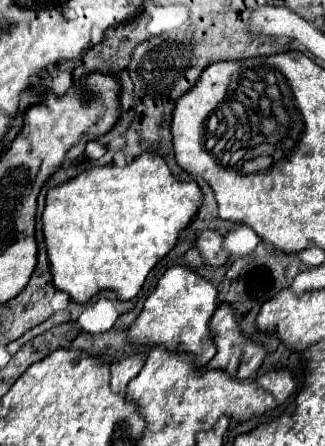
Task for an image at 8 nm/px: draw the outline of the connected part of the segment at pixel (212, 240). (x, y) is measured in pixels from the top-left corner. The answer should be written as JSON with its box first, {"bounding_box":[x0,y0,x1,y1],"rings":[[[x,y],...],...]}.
{"bounding_box":[195,230,227,266],"rings":[[[203,230],[197,234],[195,240],[195,248],[199,250],[199,254],[205,258],[207,264],[211,266],[221,266],[227,260],[227,250],[223,250],[221,246],[221,234],[215,230]]]}

